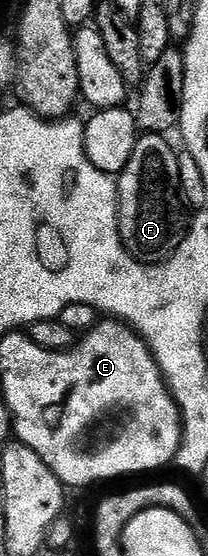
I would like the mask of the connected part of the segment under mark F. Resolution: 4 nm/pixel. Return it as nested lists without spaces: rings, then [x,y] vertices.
[[[160,134],[141,135],[134,146],[134,154],[130,154],[130,162],[126,162],[123,172],[118,177],[120,241],[124,243],[124,250],[131,259],[142,260],[145,264],[160,264],[173,259],[179,253],[190,227],[190,216],[187,216],[189,213],[180,195],[178,152],[164,140],[167,139]]]

